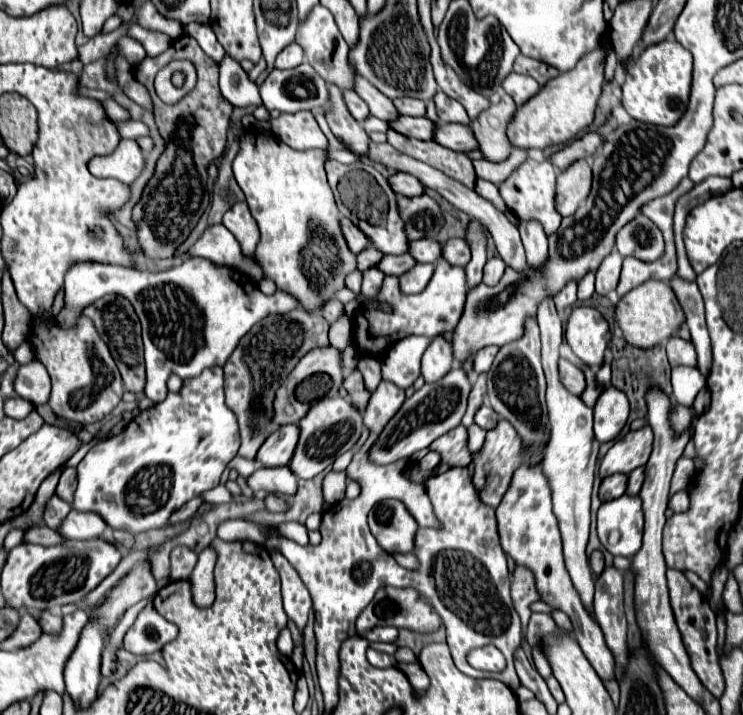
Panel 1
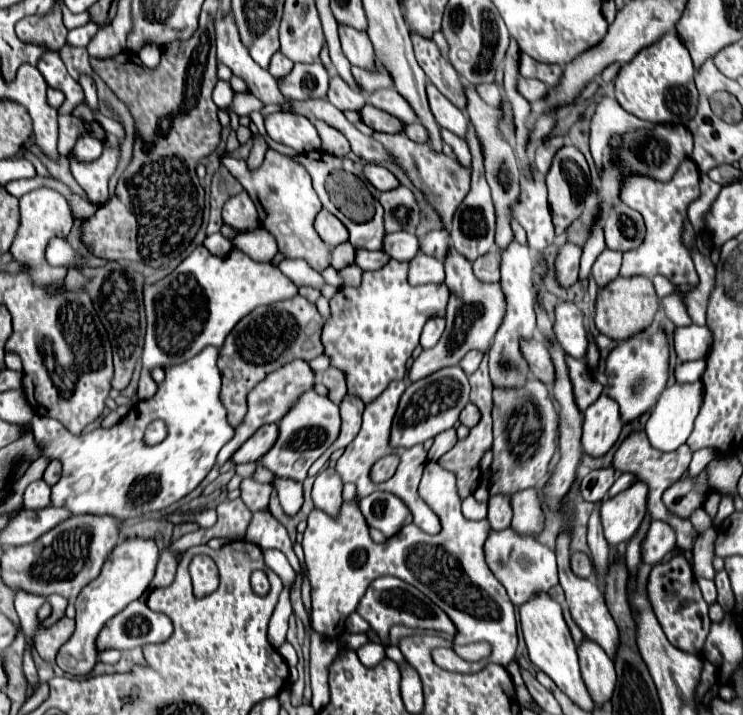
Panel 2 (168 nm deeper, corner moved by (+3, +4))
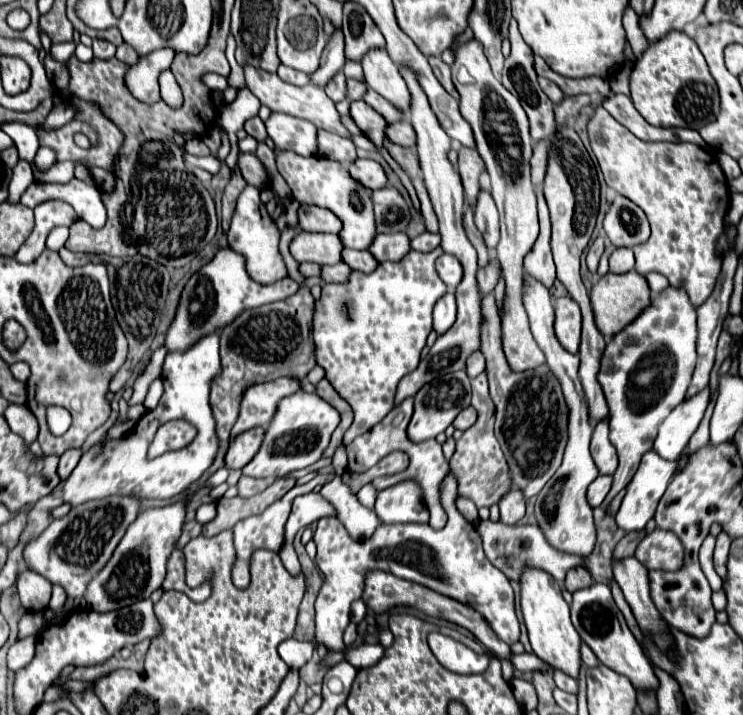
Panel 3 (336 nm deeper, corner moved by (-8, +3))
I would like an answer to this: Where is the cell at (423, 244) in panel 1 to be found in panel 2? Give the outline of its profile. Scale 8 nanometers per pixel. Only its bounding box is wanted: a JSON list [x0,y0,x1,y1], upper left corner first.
[385,233,419,261]

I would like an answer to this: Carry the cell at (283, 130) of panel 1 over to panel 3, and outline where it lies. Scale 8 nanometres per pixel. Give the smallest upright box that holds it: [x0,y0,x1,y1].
[266,114,316,156]

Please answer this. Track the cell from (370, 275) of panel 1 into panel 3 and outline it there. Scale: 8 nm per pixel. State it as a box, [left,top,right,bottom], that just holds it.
[320,262,350,282]

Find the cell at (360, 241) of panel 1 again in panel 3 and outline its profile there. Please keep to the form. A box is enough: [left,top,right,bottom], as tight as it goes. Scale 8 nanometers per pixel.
[298,206,340,232]

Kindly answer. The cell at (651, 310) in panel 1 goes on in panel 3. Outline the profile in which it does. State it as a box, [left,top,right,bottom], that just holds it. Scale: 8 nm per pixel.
[590,270,650,340]

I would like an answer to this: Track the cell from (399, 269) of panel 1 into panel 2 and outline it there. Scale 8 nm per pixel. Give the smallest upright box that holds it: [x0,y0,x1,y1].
[357,251,391,271]

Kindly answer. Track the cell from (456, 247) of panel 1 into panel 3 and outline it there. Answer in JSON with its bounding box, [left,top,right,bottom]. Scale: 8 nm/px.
[410,232,440,252]

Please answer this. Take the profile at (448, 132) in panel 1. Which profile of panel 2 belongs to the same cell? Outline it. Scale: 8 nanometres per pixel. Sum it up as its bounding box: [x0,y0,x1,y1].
[405,123,429,143]

